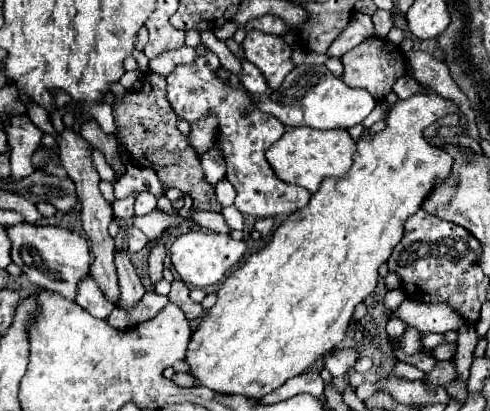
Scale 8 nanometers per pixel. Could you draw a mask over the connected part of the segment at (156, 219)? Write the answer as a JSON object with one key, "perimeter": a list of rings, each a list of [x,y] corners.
{"perimeter":[[[153,210],[153,212],[145,214],[145,216],[135,216],[131,224],[125,222],[123,218],[117,218],[117,216],[115,216],[115,220],[119,222],[119,228],[123,228],[123,230],[127,230],[129,226],[139,228],[149,240],[157,240],[167,226],[179,226],[181,222],[191,222],[191,220],[183,220],[181,216],[167,216],[161,210]]]}

